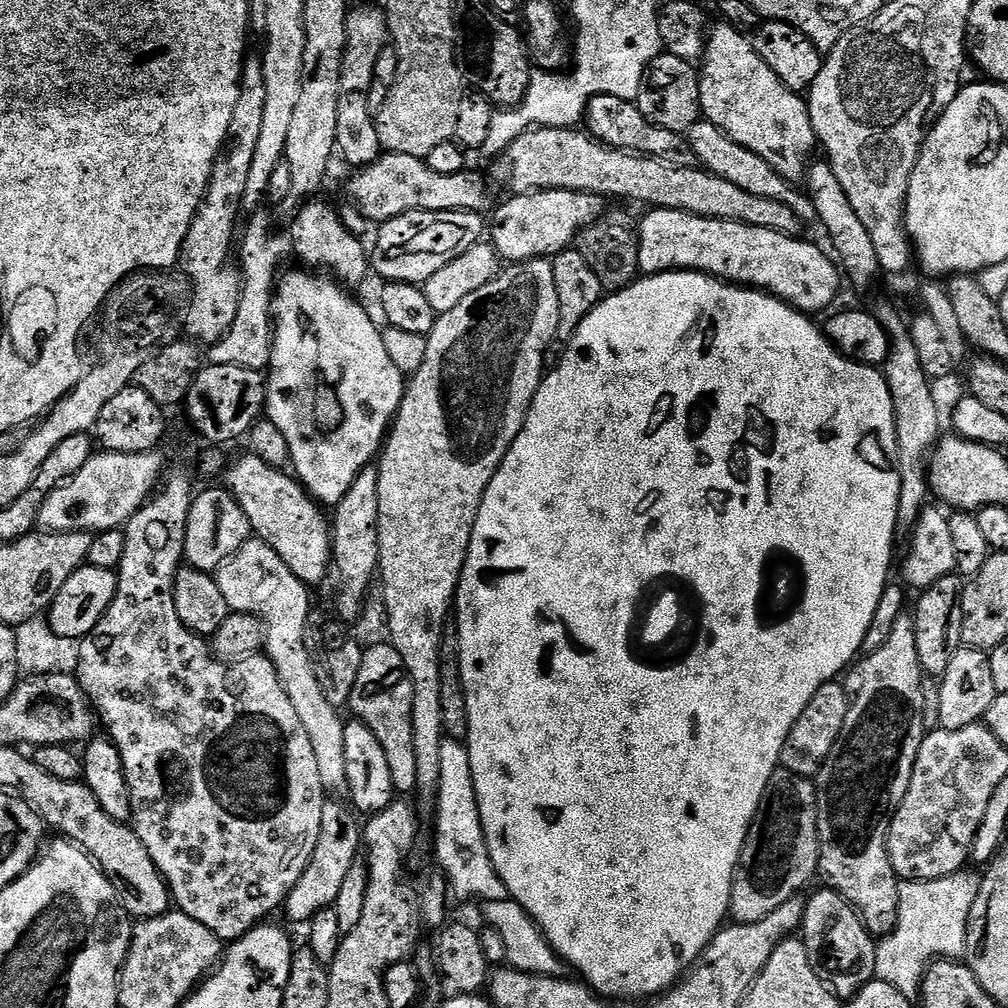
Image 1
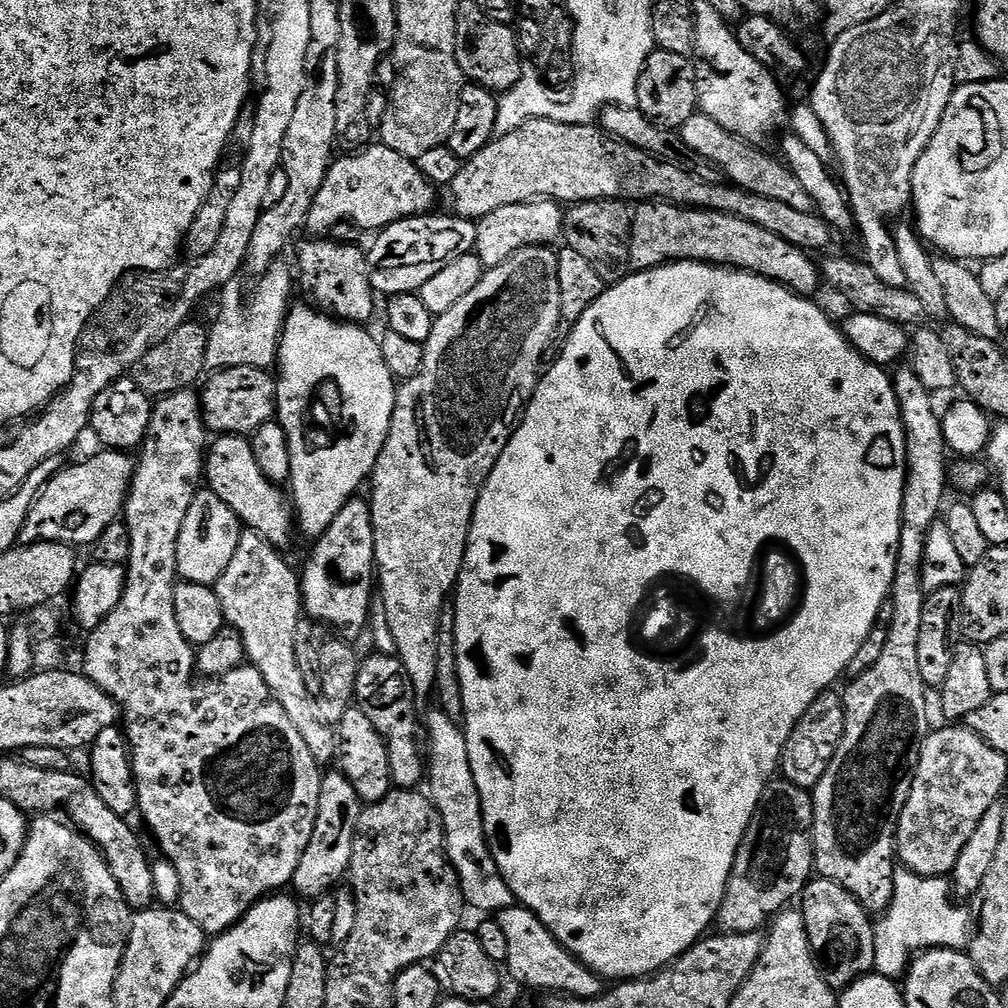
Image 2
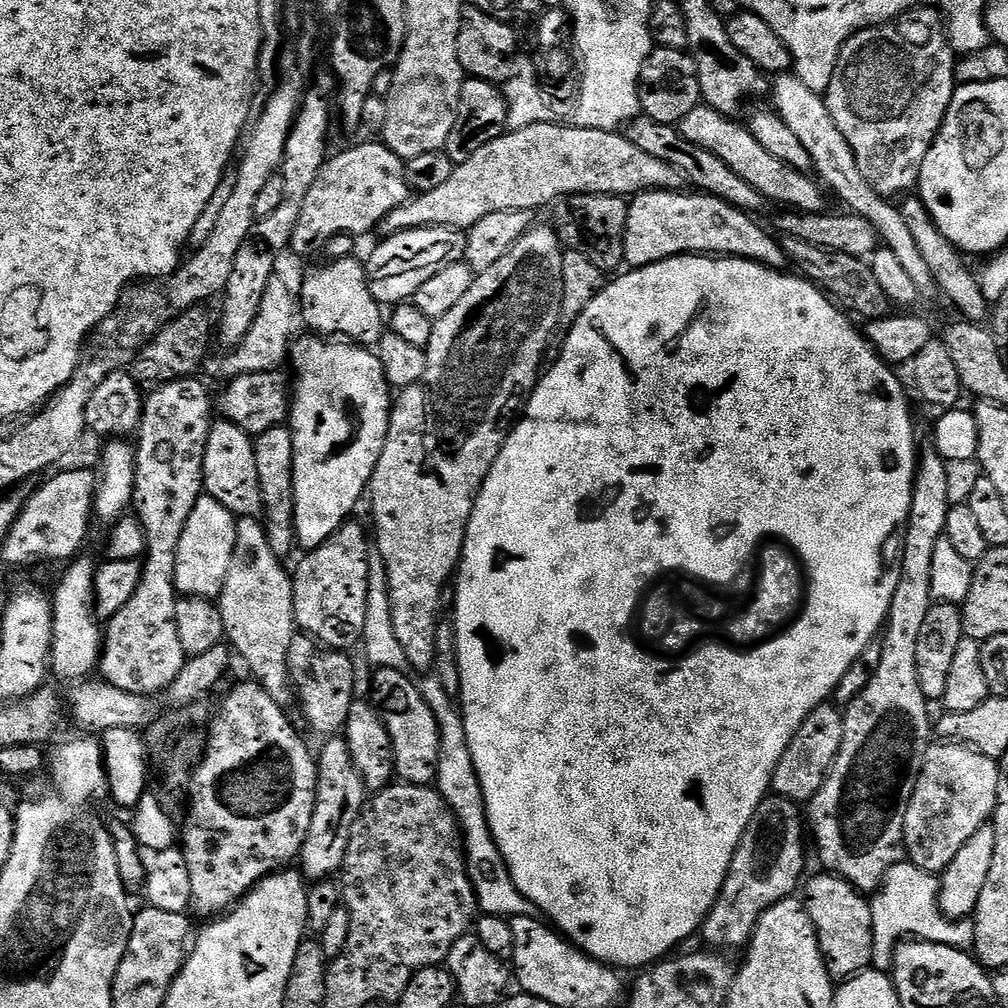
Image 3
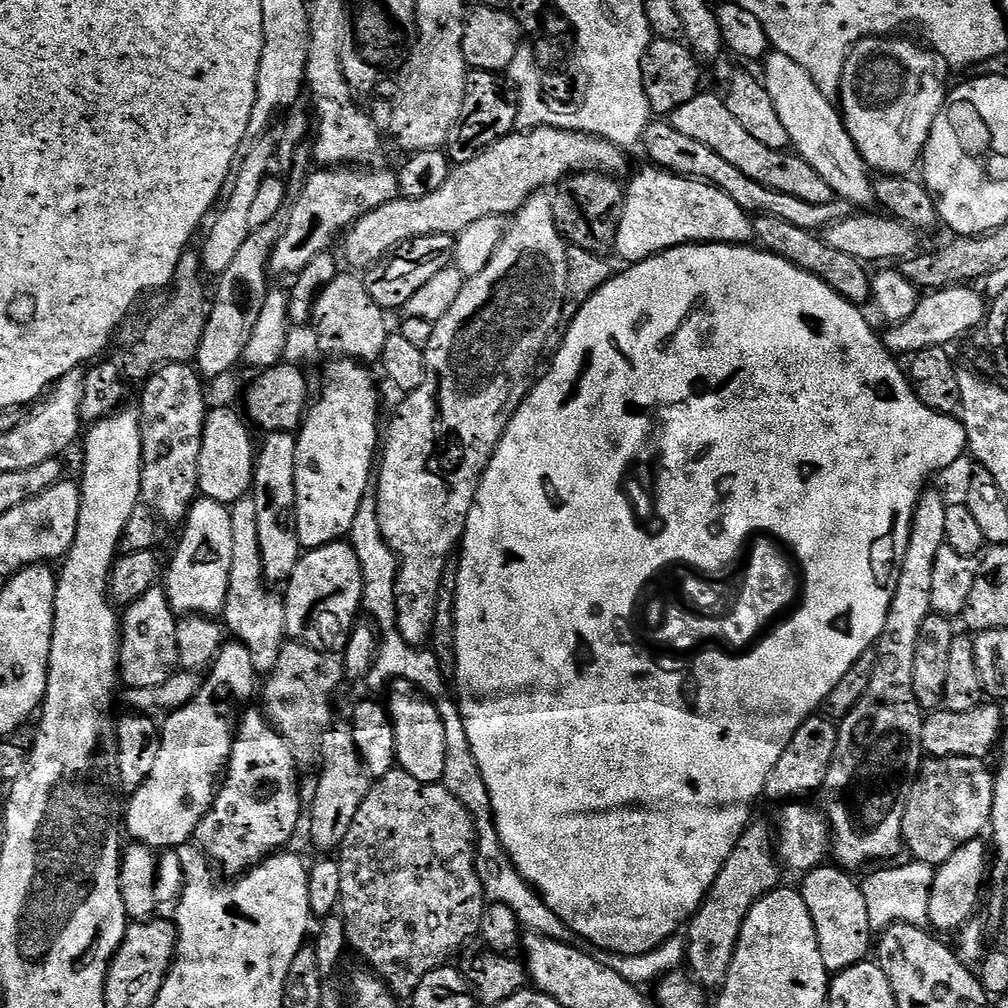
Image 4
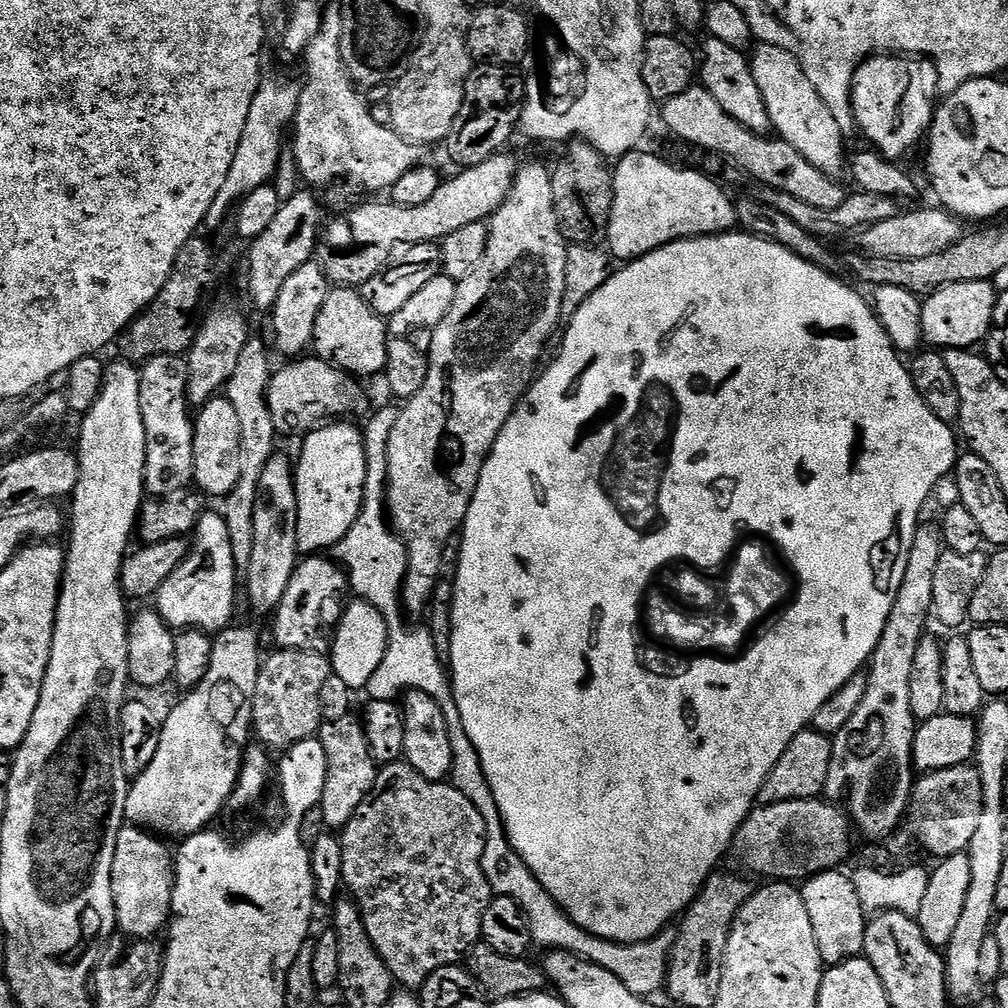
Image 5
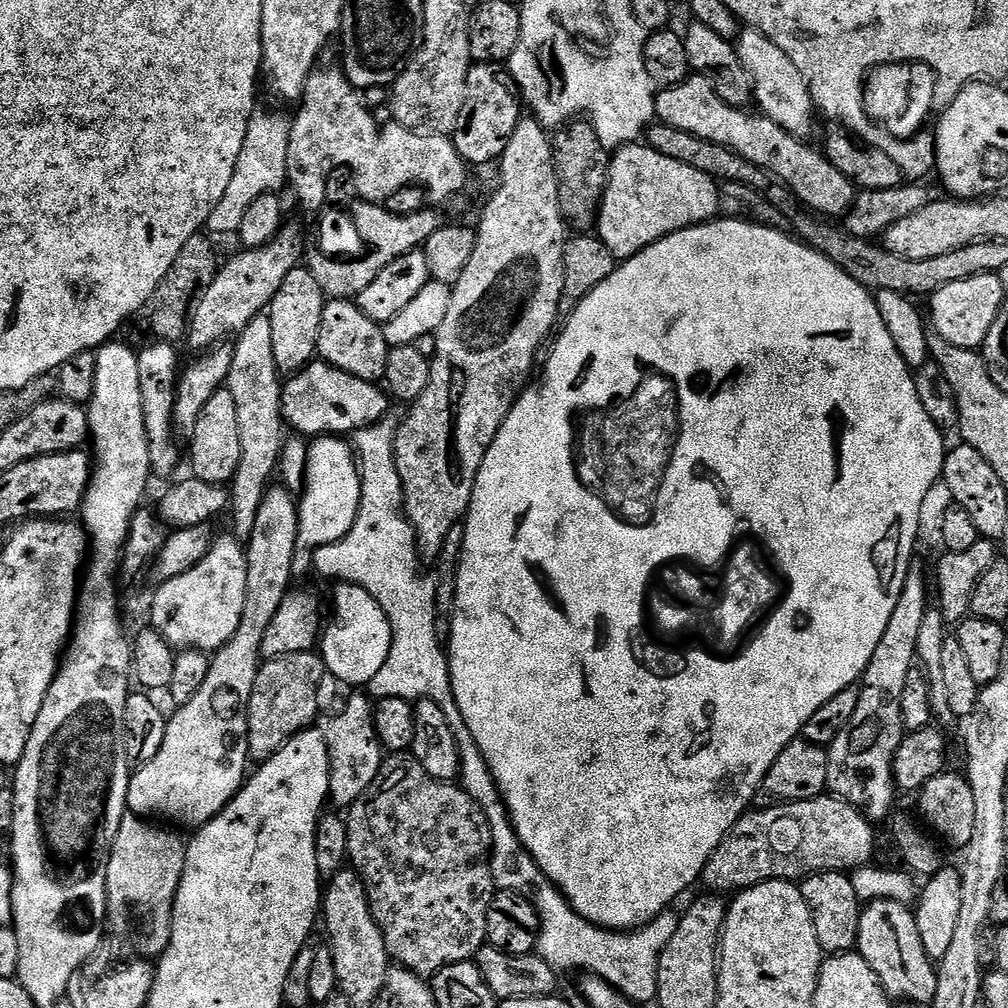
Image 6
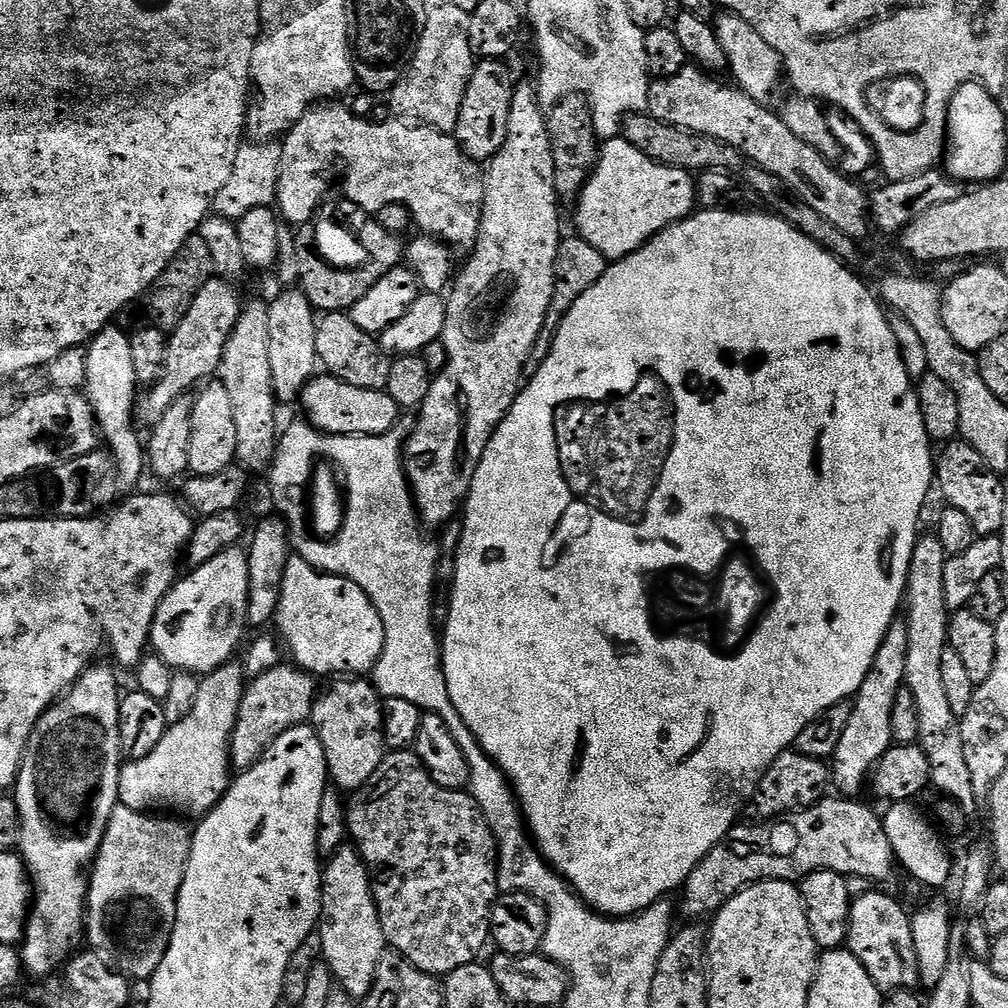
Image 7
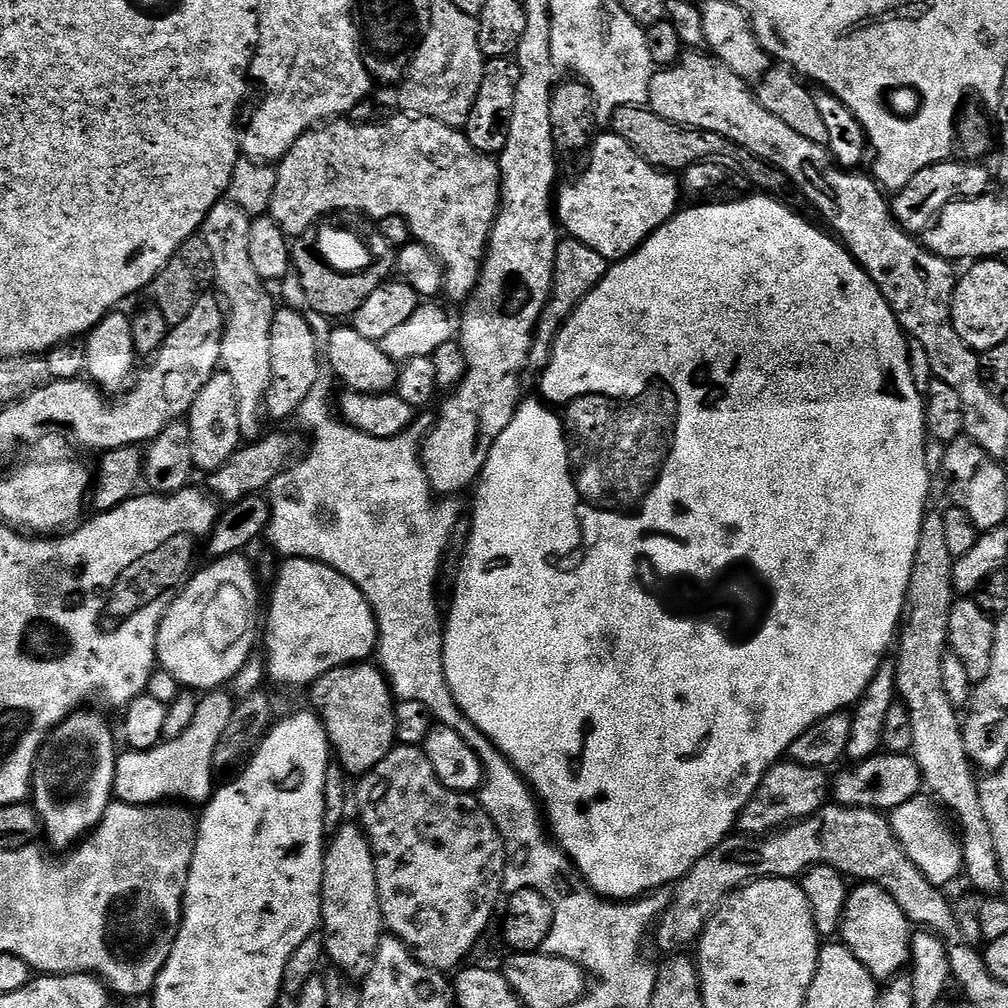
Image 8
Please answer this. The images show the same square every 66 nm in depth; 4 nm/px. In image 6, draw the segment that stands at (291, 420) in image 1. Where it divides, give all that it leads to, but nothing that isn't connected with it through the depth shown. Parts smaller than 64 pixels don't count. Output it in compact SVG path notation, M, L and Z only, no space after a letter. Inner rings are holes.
M321 436L308 444L308 461L304 467L304 486L298 496L298 548L308 554L333 544L354 526L360 509L360 465L353 445L339 436Z

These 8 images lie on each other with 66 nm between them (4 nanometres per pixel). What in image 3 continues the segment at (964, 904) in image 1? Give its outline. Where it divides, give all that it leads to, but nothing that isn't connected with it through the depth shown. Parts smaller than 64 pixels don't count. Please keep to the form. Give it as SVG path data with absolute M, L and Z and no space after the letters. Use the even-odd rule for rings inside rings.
M911 862L895 864L884 876L884 881L871 897L874 922L874 950L872 964L877 969L888 970L892 966L892 953L905 938L925 940L931 944L945 944L951 948L971 949L974 926L971 919L950 920L940 910L939 875L922 870Z

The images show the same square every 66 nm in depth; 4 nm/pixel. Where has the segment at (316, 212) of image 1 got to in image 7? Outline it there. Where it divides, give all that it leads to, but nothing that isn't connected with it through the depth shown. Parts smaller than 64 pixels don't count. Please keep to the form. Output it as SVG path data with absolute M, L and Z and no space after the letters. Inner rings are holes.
M348 312L323 313L316 328L316 354L319 363L328 367L325 368L327 375L337 376L352 386L362 386L366 390L387 389L392 360L373 333L360 330Z

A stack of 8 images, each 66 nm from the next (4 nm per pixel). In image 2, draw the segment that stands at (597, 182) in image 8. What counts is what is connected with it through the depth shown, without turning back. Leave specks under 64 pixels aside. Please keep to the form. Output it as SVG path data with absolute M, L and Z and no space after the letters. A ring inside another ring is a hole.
M644 202L635 209L632 217L632 266L636 270L663 268L669 262L691 260L698 264L715 264L727 266L745 272L754 272L765 276L776 284L791 288L798 296L815 297L816 287L821 287L822 272L811 255L803 252L798 246L790 246L778 234L770 234L770 230L762 230L762 226L754 226L754 222L746 222L742 218L734 218L721 212L705 212L699 208L682 208L678 204L663 202Z

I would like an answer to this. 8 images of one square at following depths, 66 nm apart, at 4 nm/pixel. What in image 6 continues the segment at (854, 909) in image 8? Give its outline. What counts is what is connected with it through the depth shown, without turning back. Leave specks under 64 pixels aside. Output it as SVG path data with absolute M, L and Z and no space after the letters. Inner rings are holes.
M893 900L871 901L860 914L855 951L874 970L893 1001L913 1000L916 1004L931 1005L938 990L937 965L926 954L926 946L922 946L916 913L909 905Z

